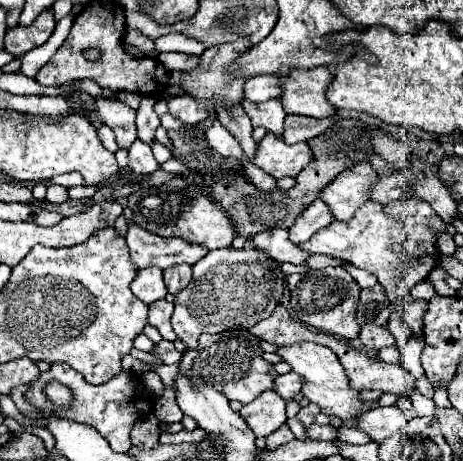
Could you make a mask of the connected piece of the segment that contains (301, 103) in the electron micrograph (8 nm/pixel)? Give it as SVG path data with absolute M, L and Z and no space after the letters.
M326 66L310 70L288 70L276 74L282 88L282 106L286 114L304 114L312 118L334 116L336 108L326 100L326 88L332 82L332 72Z

